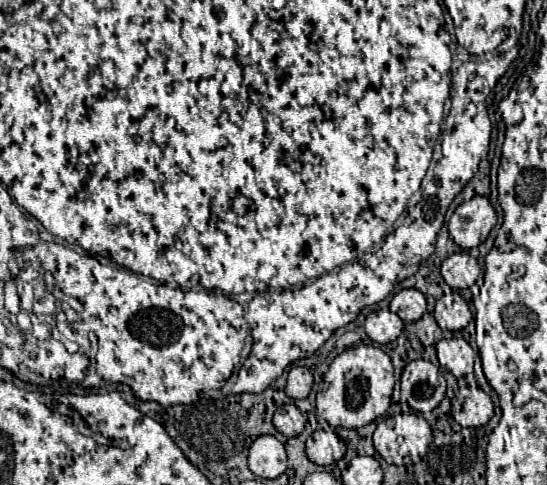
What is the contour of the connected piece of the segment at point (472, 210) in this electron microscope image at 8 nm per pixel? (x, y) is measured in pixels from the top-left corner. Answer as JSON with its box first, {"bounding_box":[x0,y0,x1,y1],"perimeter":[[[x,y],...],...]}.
{"bounding_box":[450,196,496,248],"perimeter":[[[486,196],[462,202],[450,218],[450,236],[460,248],[476,248],[496,224],[496,210]]]}

